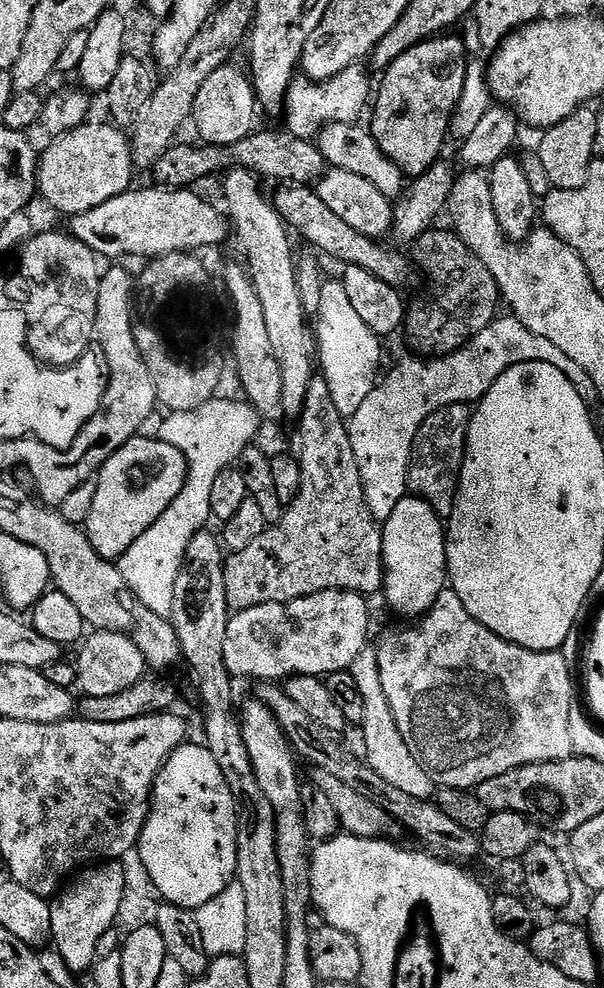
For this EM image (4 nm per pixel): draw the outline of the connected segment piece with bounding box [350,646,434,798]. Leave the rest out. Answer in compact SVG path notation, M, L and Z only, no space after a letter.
M372 646L365 648L362 654L358 654L358 658L354 661L350 670L354 674L354 682L358 682L358 690L362 690L362 706L366 709L362 731L364 731L364 748L368 751L368 756L366 755L367 764L376 772L380 772L382 778L386 778L386 782L390 782L390 786L398 786L398 790L406 790L406 794L414 794L425 798L431 797L434 792L432 780L427 776L426 770L420 769L420 763L416 761L414 754L410 754L410 746L406 746L406 742L402 738L402 730L398 730L398 722L394 722L390 702L386 700L386 690L382 688L382 674L378 670L376 648Z

